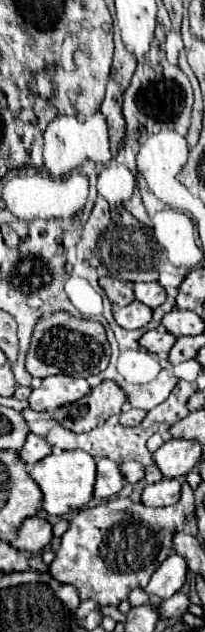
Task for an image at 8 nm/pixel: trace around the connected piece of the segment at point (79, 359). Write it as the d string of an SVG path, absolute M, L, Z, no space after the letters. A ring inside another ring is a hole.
M57 311L39 319L33 331L31 347L27 353L27 371L33 377L49 377L49 375L71 375L71 377L89 377L101 373L109 363L111 347L105 335L105 329L99 321L79 319L67 311Z

